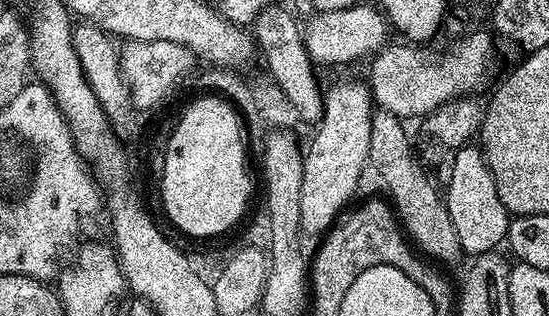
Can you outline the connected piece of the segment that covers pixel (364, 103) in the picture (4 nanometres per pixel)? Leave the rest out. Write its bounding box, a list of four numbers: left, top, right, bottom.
[303,84,375,221]

